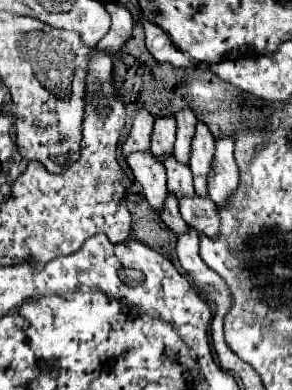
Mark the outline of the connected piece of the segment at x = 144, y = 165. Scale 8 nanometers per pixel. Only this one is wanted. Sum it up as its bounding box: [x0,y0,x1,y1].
[126,152,166,212]

